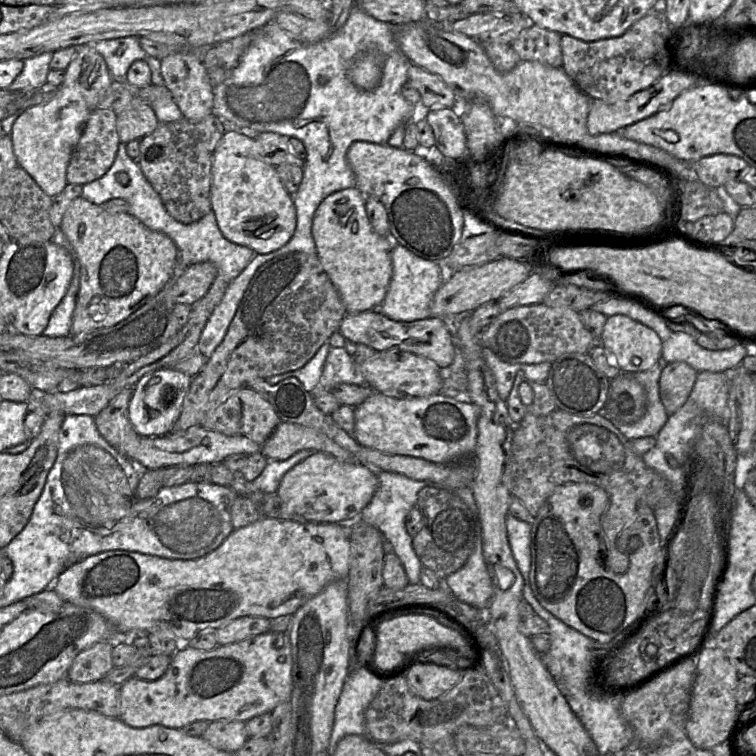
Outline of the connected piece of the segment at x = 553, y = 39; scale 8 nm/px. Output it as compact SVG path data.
M530 24L510 45L521 61L537 61L561 68L563 58L560 42L560 34Z

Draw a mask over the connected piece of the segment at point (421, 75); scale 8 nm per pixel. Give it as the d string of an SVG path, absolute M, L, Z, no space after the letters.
M411 63L408 69L408 82L418 90L420 102L429 109L452 108L456 96L440 77Z

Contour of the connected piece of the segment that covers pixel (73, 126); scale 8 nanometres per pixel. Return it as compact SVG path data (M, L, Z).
M89 44L76 46L76 53L65 70L65 78L57 94L46 103L22 110L15 120L11 130L11 140L18 166L23 168L48 196L58 195L68 184L66 171L72 152L79 142L84 125L91 113L99 108L99 102L112 80L104 58L92 46Z

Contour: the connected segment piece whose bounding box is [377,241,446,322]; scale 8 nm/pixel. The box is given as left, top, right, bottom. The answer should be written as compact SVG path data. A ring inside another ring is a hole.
M393 241L392 277L385 298L377 310L394 321L412 322L431 317L430 304L445 280L444 267L418 257L401 244Z

